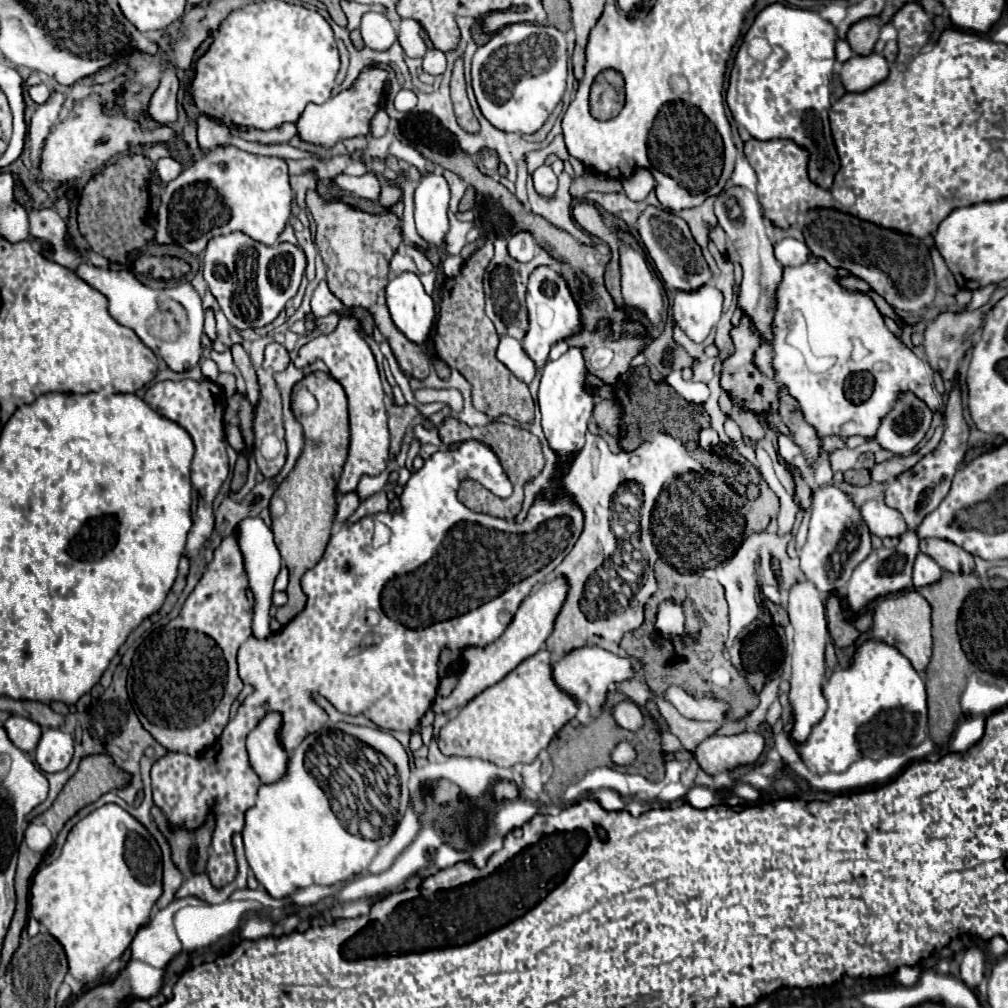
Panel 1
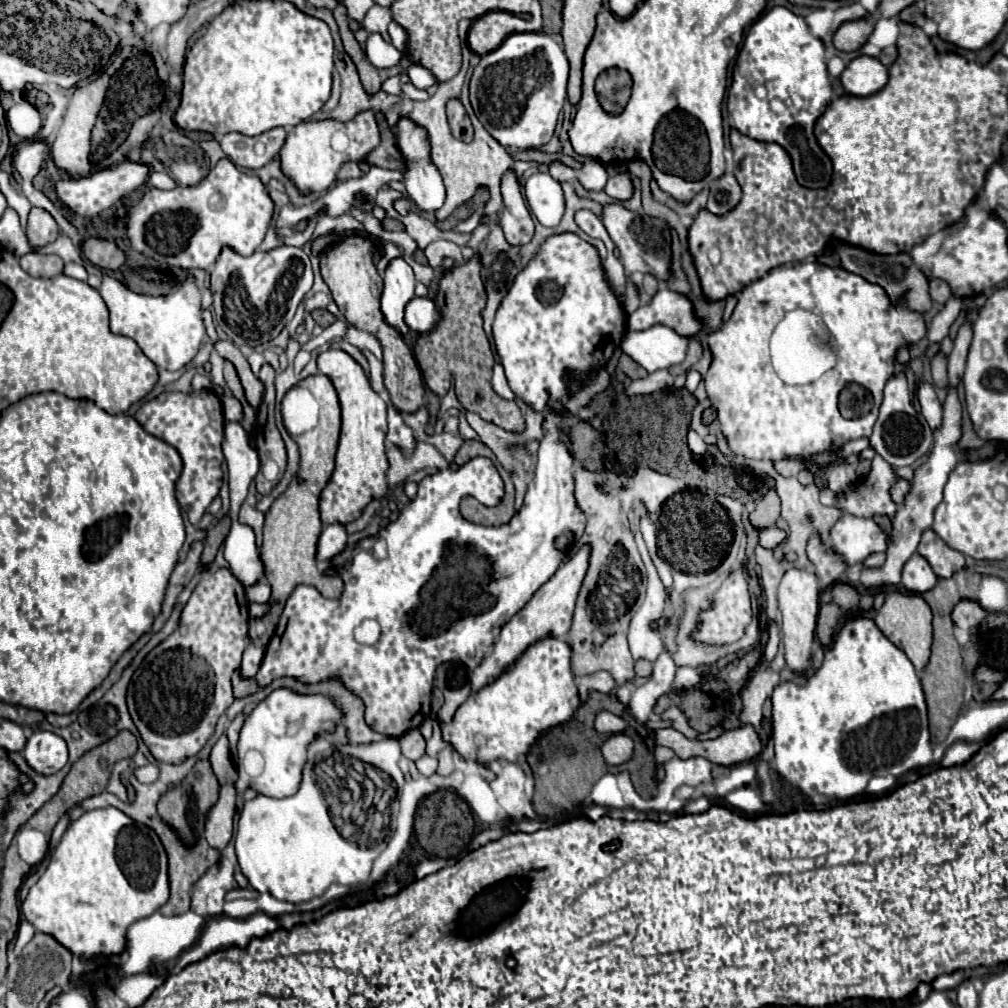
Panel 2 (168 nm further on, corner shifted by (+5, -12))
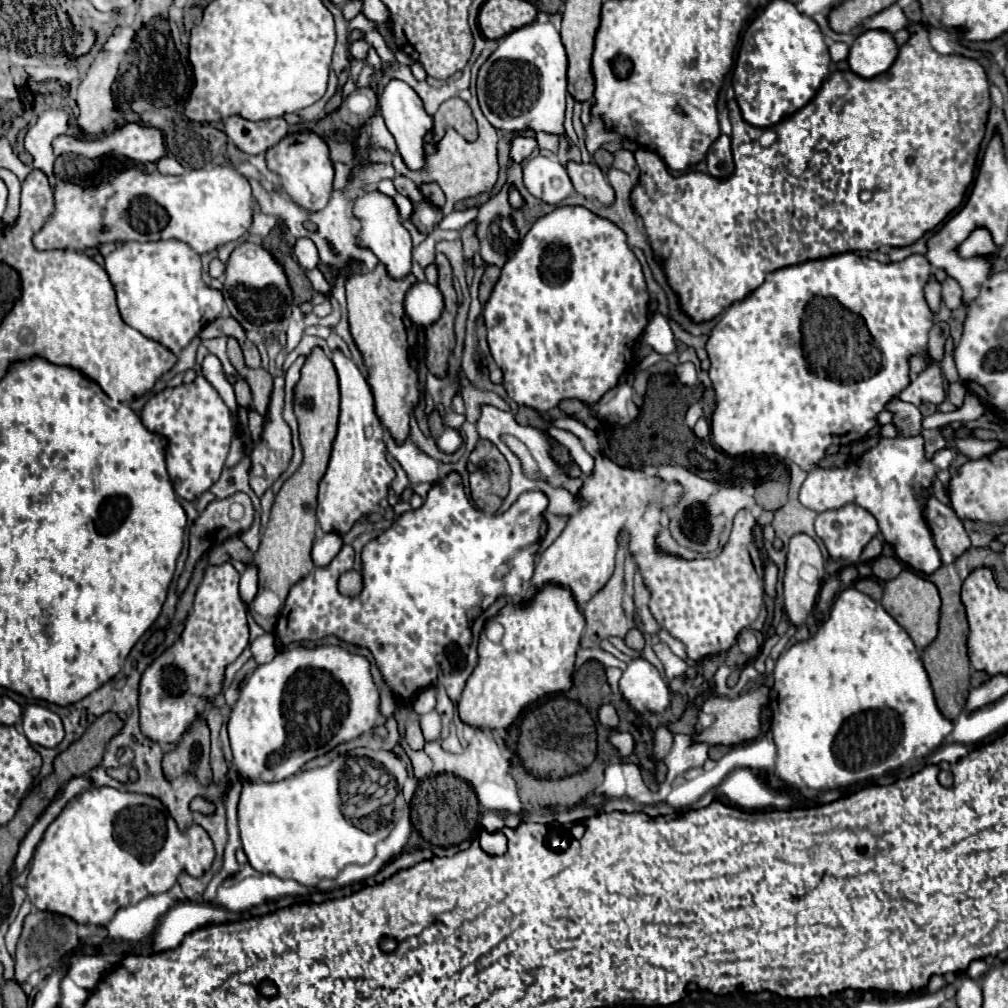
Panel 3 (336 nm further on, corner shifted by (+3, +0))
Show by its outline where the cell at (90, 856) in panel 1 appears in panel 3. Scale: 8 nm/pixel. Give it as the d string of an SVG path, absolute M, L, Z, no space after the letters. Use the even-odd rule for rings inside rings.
M93 788L71 800L59 818L47 828L33 854L33 866L27 878L27 896L37 910L71 916L77 924L107 926L119 908L171 890L181 870L190 868L190 875L201 876L211 868L213 858L215 850L207 832L201 826L191 826L187 832L181 832L159 800L115 788Z

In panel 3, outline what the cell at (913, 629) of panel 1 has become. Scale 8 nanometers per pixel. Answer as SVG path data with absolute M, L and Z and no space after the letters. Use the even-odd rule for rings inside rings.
M903 570L897 578L893 578L885 584L883 592L885 592L883 600L881 600L883 608L887 608L887 612L891 612L891 616L895 616L895 620L899 620L899 624L903 624L903 628L907 628L907 632L911 632L915 646L919 650L929 646L937 636L939 606L941 606L939 592L937 592L935 584L921 578L919 574L915 574L911 570Z

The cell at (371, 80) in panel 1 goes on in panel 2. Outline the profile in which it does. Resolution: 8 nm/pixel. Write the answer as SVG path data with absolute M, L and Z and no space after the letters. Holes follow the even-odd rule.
M367 110L345 124L335 120L297 124L287 134L287 140L279 152L279 162L281 162L283 174L293 182L293 186L301 194L311 194L311 192L327 190L335 182L337 172L345 162L361 160L375 146L379 146L379 130L377 130L373 112Z

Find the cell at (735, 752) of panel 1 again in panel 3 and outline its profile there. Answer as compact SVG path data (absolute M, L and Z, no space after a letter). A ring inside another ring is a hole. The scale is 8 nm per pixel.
M761 686L749 694L743 694L735 700L723 696L710 696L702 705L702 712L708 712L714 715L715 722L699 732L699 740L707 742L707 744L723 744L723 746L735 746L735 744L743 744L743 742L751 742L759 736L761 730L761 706L768 701L769 688Z

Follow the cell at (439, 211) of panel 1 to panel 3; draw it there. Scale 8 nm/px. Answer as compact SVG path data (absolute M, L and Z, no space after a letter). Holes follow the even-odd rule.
M391 80L381 94L381 116L383 116L389 132L393 134L393 138L397 142L397 150L399 150L403 162L407 164L407 168L409 170L425 170L427 168L425 136L433 128L433 118L423 108L423 102L417 96L417 92L401 80Z

